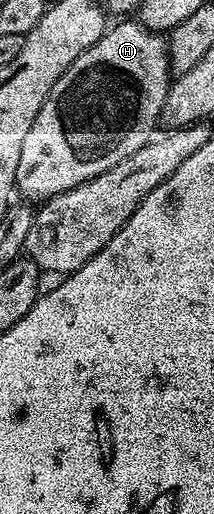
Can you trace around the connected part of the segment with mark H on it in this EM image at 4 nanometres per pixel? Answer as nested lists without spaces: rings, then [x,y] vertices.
[[[124,18],[116,25],[109,27],[105,31],[102,38],[98,38],[98,42],[94,42],[94,46],[90,50],[86,50],[80,55],[74,63],[67,68],[62,74],[62,78],[58,78],[58,82],[54,82],[54,86],[50,90],[50,94],[46,98],[46,102],[42,102],[42,110],[38,110],[38,114],[34,118],[34,126],[30,126],[26,138],[22,141],[22,155],[18,157],[18,174],[16,175],[16,188],[18,189],[25,201],[43,202],[51,200],[53,196],[62,194],[66,190],[70,190],[74,186],[78,186],[82,182],[86,182],[90,178],[94,178],[98,174],[102,174],[106,170],[110,170],[114,166],[118,166],[118,162],[122,162],[126,158],[130,158],[130,154],[138,154],[138,150],[142,150],[142,146],[146,146],[149,140],[153,139],[154,133],[160,124],[160,115],[162,114],[162,106],[168,97],[168,89],[170,87],[170,71],[168,59],[168,43],[161,33],[153,32],[151,28],[137,22],[132,18]]]

